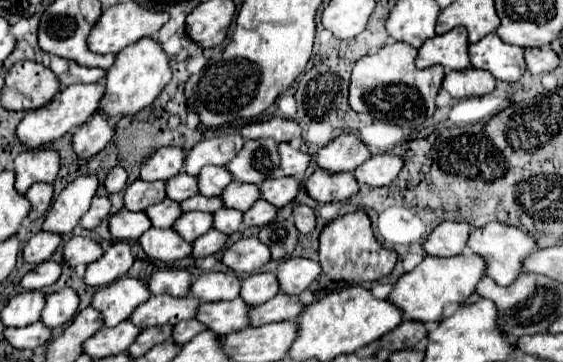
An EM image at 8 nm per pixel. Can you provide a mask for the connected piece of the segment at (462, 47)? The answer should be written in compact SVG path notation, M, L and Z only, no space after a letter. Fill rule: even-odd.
M456 27L444 35L436 35L418 49L416 67L426 69L442 65L446 69L462 71L470 67L468 35L464 27Z

